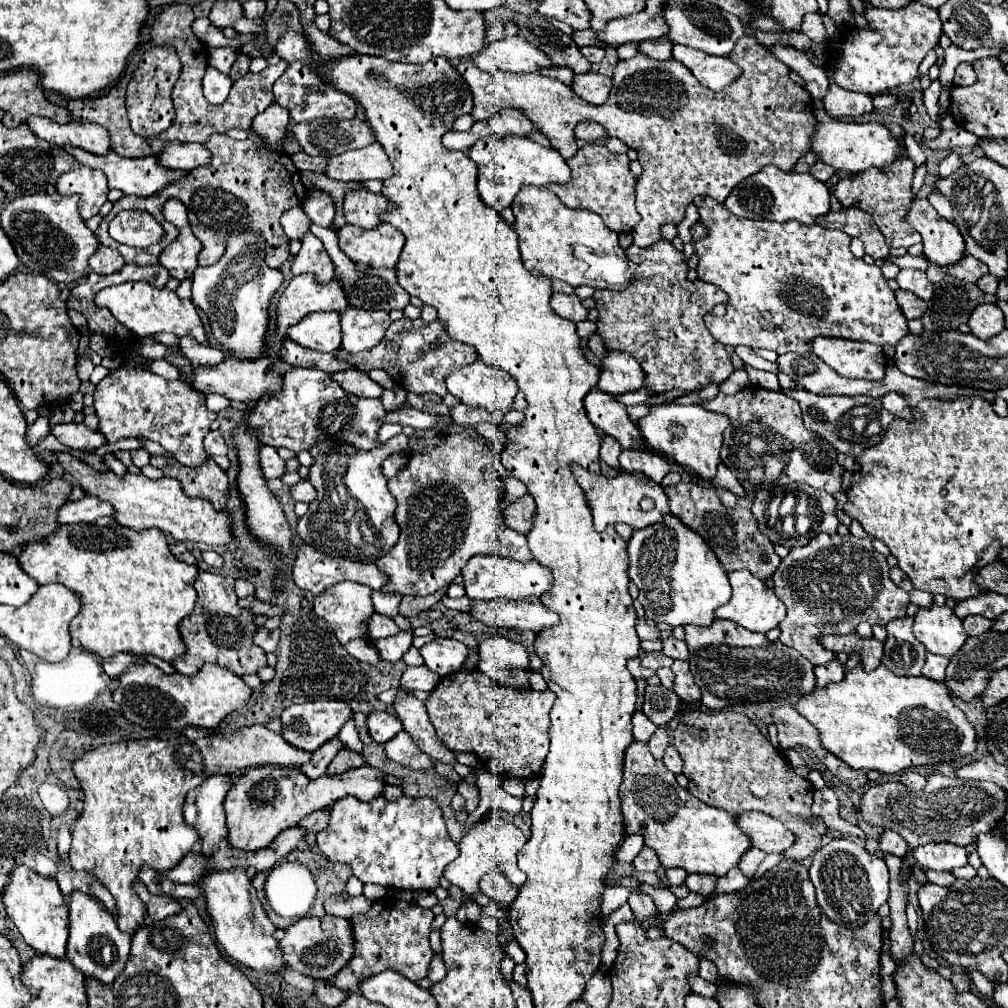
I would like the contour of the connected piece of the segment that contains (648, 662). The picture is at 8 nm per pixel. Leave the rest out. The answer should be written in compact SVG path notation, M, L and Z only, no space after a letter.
M650 652L650 654L640 654L642 658L642 666L650 668L652 672L656 672L658 668L670 668L672 666L672 658L668 658L664 652Z

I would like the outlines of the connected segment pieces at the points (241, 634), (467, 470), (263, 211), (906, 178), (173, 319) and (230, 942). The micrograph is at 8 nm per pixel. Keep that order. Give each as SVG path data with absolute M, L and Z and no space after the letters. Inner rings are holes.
M202 570L198 574L198 580L194 580L194 590L198 594L196 606L192 614L188 614L178 624L186 652L170 662L174 670L186 676L194 676L204 662L212 662L236 676L244 676L256 674L258 668L266 666L266 652L252 644L252 636L258 630L254 626L254 614L236 604L238 598L234 594L234 578Z
M444 434L438 446L428 448L426 452L410 452L408 464L388 480L388 488L398 502L394 520L400 526L400 538L382 558L376 560L376 566L390 578L382 588L384 592L414 596L434 594L438 588L452 584L452 580L462 572L468 558L476 554L500 554L518 562L532 560L526 536L518 534L504 522L499 506L506 498L506 486L504 478L492 466L490 448L486 442L474 440L468 434Z
M212 134L206 142L204 142L206 150L212 152L212 158L206 166L198 166L194 170L190 170L188 174L184 174L178 182L172 182L170 186L166 186L166 190L158 190L158 194L152 194L150 198L134 198L134 196L122 196L118 202L114 202L114 208L108 216L102 218L98 230L96 230L96 238L100 240L100 244L116 248L124 262L128 264L156 264L160 252L176 240L178 236L178 228L172 226L170 222L164 220L164 216L160 214L162 204L168 198L178 198L184 202L184 206L188 208L188 222L192 228L192 234L198 236L198 240L202 242L202 250L200 250L200 266L212 266L214 262L220 260L220 256L226 250L226 236L230 232L242 232L242 230L260 230L262 236L266 238L266 264L270 268L280 268L282 262L290 256L288 246L290 240L286 238L282 226L280 226L280 214L288 208L288 206L296 206L302 204L306 198L306 188L300 182L300 172L296 170L296 166L292 164L290 156L282 150L268 150L262 148L258 144L254 144L250 138L248 140L232 140L226 134ZM120 210L144 210L148 214L152 214L158 224L164 228L164 236L162 242L156 242L154 246L148 246L146 250L138 250L138 248L130 248L130 246L122 246L118 242L114 242L108 236L108 224L110 220L120 212Z
M900 158L898 162L894 162L886 170L870 168L870 170L858 172L854 176L842 178L836 184L836 198L840 200L842 206L848 206L848 208L856 206L856 208L866 210L874 218L874 222L878 224L880 232L884 234L884 238L890 246L908 248L908 246L920 242L920 234L904 218L904 214L906 214L906 210L908 210L908 206L914 198L912 196L912 178L914 178L912 160L910 158Z
M124 282L124 284L112 286L112 288L100 290L100 292L94 296L94 304L96 304L98 308L110 310L110 314L112 314L122 326L126 326L132 334L136 334L136 336L154 336L154 334L158 334L158 332L172 332L172 334L176 334L176 336L194 336L198 342L208 344L208 342L206 342L206 334L204 334L204 326L202 326L202 322L200 322L200 318L198 318L198 310L196 310L196 306L192 304L192 300L188 300L188 298L182 300L182 298L176 296L176 292L172 292L172 290L168 290L168 288L158 290L156 286L150 286L148 282Z
M234 868L234 870L214 870L208 872L204 878L196 882L200 890L204 892L206 900L206 912L214 926L214 936L220 942L220 946L226 950L226 954L258 972L272 972L278 974L284 968L284 958L278 948L278 942L274 940L272 932L276 930L270 918L266 916L254 886L250 884L246 870Z

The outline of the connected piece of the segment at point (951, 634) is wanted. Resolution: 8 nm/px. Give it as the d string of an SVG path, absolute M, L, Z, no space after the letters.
M936 604L918 610L914 616L914 636L926 646L926 650L946 658L954 656L968 638L962 628L962 620L954 610L950 606Z

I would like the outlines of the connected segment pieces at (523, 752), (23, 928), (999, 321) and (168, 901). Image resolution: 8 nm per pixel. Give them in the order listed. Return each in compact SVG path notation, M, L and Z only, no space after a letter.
M458 670L438 682L438 686L430 692L430 698L424 702L430 722L434 724L434 730L438 738L456 752L472 752L480 758L480 762L502 778L502 772L506 778L538 778L542 762L540 758L546 758L549 750L550 708L554 702L554 694L550 690L538 692L538 690L508 690L508 686L498 686L490 682L490 678L484 678L480 670Z
M14 866L10 882L4 888L2 902L28 946L32 946L38 954L64 958L68 940L68 906L64 904L64 896L60 894L54 878L40 876L26 866Z
M996 304L976 306L968 320L968 326L974 336L988 340L1004 330L1004 314Z
M136 882L134 890L136 890L138 898L146 906L146 916L152 918L152 920L164 920L166 916L180 912L180 904L174 898L170 898L170 896L154 896L154 894L150 894L146 890L146 886L142 882Z

